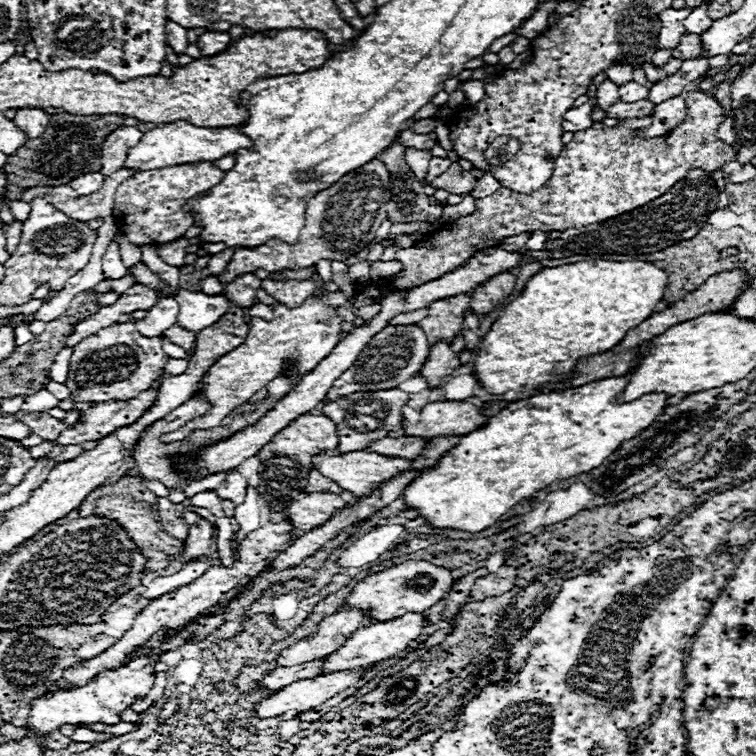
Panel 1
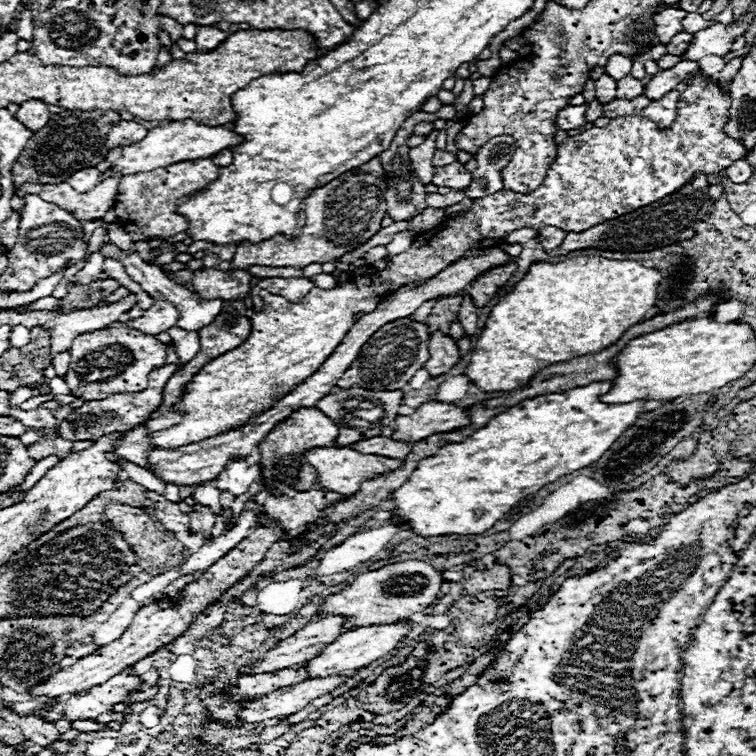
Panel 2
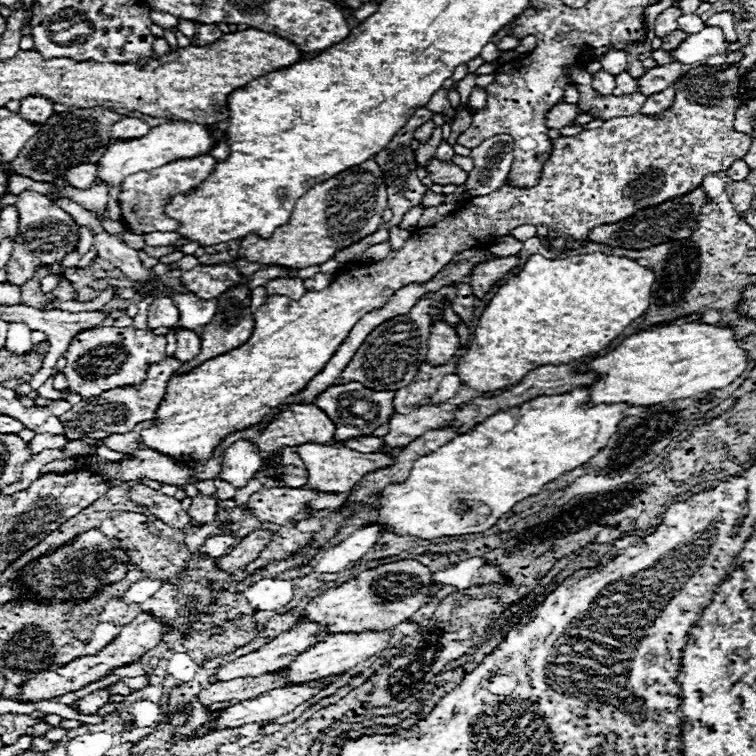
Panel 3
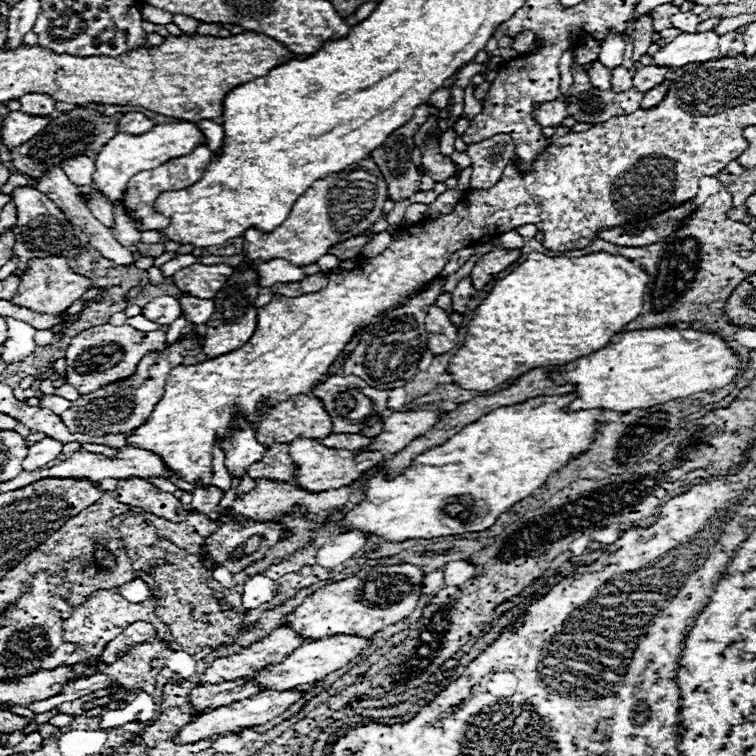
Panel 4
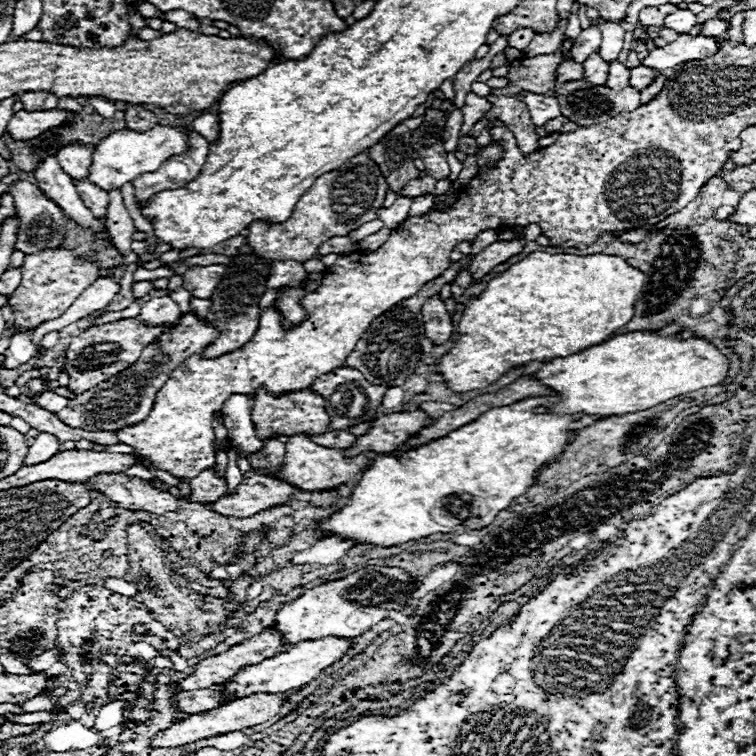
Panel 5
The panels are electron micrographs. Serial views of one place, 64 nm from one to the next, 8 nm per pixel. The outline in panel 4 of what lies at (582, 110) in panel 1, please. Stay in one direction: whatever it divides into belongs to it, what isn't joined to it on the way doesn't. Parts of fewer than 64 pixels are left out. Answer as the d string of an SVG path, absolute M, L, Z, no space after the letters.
M552 100L548 104L536 106L536 122L540 126L556 126L566 118L566 106L560 100Z

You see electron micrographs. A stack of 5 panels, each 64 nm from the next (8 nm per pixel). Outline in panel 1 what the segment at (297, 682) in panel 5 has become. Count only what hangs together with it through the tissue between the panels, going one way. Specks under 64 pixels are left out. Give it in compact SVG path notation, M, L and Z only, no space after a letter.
M408 614L402 616L398 620L388 620L388 622L374 622L372 626L364 626L358 628L348 642L344 642L336 652L328 654L324 658L324 666L322 666L322 674L330 674L330 672L340 672L340 670L358 670L358 668L366 668L378 660L384 658L392 658L398 656L404 648L408 648L408 644L412 640L418 638L422 626L424 626L424 616L422 614Z

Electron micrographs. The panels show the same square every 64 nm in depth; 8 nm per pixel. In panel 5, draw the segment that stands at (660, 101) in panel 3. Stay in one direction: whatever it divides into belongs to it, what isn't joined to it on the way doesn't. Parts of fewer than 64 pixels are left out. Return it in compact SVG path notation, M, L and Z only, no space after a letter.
M658 74L658 76L656 76L656 80L654 80L648 88L640 90L640 100L642 100L642 104L646 104L648 100L652 100L652 98L662 90L664 82L666 82L666 76L664 76L664 74Z

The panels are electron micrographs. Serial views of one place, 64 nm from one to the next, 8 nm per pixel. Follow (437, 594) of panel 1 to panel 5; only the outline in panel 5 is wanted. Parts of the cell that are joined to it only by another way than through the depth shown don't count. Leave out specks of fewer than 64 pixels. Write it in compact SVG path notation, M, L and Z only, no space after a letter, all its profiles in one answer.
M366 566L358 572L348 574L346 578L330 580L312 590L306 590L300 598L282 604L276 612L276 622L272 624L272 630L280 632L282 640L292 644L324 636L354 638L384 620L388 610L404 606L408 594L412 592L412 584L412 576L400 568Z

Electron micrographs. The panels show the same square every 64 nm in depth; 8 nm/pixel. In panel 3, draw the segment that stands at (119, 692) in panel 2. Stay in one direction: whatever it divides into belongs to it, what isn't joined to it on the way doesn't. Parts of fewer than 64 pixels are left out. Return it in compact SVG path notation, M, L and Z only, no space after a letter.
M108 688L98 690L98 692L92 692L90 696L78 700L78 712L80 712L80 714L96 714L100 706L108 704L108 698L110 698Z

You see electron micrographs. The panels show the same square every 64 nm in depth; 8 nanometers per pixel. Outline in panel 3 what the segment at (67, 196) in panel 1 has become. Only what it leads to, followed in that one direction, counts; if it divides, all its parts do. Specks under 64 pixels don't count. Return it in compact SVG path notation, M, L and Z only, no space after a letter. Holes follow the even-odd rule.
M12 174L10 180L8 180L8 190L14 195L18 195L20 192L24 192L24 190L34 190L34 192L40 192L40 194L48 196L50 186L40 184L40 182L36 182L36 180L32 180L32 178L24 178L24 176L14 176L14 174ZM98 184L90 190L76 190L76 188L66 188L64 190L68 198L74 198L76 202L80 202L80 206L86 206L90 212L100 214L106 208L108 202L108 188L106 184Z

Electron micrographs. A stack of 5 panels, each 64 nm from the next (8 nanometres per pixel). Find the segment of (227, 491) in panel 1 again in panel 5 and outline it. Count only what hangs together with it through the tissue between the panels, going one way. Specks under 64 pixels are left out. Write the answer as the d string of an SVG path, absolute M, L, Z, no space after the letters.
M232 394L224 402L224 424L228 428L228 440L232 448L240 448L240 456L258 452L262 440L256 436L256 424L252 422L252 398L244 394Z

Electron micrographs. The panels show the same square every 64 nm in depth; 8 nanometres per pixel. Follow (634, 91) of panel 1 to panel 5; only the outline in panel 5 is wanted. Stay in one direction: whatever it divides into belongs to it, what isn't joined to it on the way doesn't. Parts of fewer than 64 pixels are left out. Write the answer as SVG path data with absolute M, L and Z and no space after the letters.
M610 62L608 64L610 72L608 72L608 80L606 80L606 86L612 88L612 90L620 90L620 88L626 88L628 86L628 68L620 62Z

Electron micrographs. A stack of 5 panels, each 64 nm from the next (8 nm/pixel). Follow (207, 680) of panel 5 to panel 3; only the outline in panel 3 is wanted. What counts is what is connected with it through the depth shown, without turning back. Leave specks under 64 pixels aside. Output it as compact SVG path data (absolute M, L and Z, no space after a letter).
M304 622L304 624L298 624L286 632L280 632L276 638L272 638L270 642L266 642L262 648L246 654L246 656L240 656L238 660L234 662L224 662L218 666L216 670L216 680L232 680L236 676L260 676L264 672L276 672L280 668L286 668L300 652L304 652L306 648L310 648L312 644L320 642L320 640L326 640L326 632L318 632L316 634L316 624L312 622Z

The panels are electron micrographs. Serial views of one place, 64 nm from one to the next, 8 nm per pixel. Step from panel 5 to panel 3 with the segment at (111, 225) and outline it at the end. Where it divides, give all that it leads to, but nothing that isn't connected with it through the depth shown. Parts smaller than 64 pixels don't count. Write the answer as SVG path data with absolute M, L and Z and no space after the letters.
M124 226L124 244L128 244L130 248L136 248L136 250L142 250L144 248L144 238L132 234L130 228Z

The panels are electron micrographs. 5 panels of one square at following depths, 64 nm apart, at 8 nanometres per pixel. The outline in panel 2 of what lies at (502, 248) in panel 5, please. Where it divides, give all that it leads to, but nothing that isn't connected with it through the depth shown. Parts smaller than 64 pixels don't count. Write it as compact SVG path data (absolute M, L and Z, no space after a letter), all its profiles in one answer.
M508 262L504 266L496 266L488 272L484 272L482 276L478 276L470 286L468 286L468 294L472 296L472 302L476 306L486 306L486 302L492 300L492 296L498 292L498 288L502 288L510 276L516 272L518 264L516 262Z

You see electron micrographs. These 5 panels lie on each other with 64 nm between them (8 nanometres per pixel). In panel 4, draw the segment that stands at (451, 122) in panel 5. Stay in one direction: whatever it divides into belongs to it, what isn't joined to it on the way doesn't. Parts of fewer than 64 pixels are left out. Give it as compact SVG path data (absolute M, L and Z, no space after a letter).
M452 126L452 128L448 128L448 130L442 134L442 138L440 138L440 150L442 150L444 156L450 156L450 154L454 152L454 142L456 142L456 130L454 130L454 126Z

